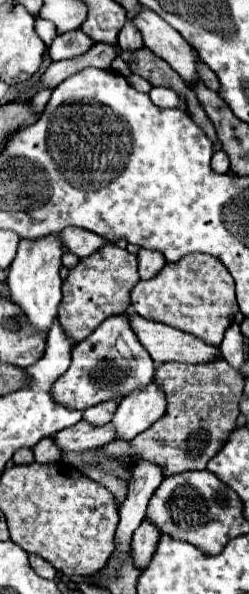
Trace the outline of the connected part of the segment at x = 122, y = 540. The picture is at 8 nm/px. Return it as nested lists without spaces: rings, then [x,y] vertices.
[[[136,461],[132,469],[132,479],[128,485],[128,495],[120,505],[120,523],[116,529],[114,539],[114,551],[116,559],[124,563],[128,559],[132,533],[140,527],[146,515],[146,507],[150,501],[150,495],[158,489],[158,485],[164,479],[164,469],[152,461]]]

